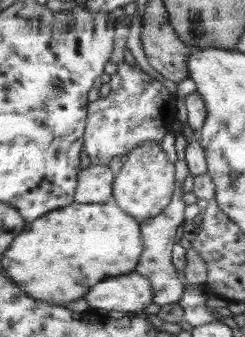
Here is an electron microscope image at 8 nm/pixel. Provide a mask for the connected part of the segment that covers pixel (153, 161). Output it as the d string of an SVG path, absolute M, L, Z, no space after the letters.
M143 142L123 159L123 166L116 176L114 200L126 213L136 217L153 218L161 214L175 192L175 170L161 150L159 142Z

